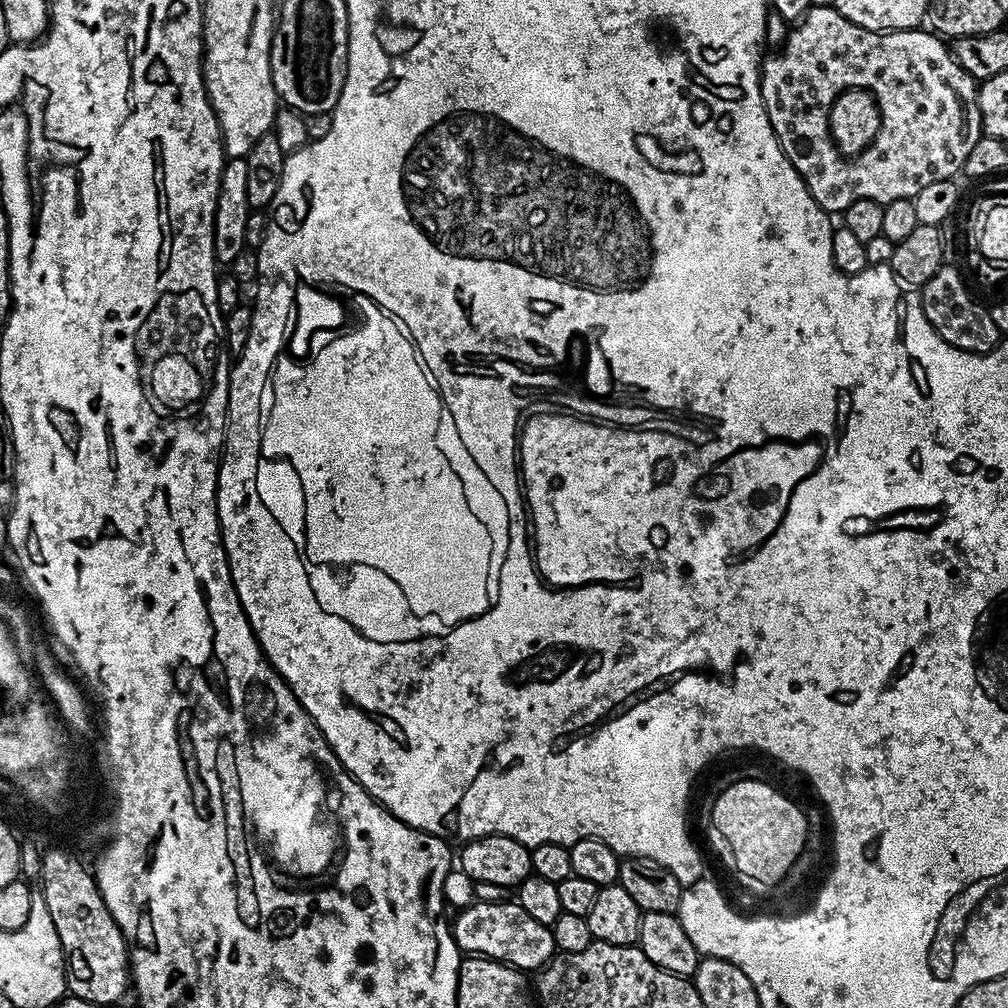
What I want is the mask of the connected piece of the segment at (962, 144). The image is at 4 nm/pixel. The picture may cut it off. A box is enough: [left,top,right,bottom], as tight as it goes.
[760,6,982,214]

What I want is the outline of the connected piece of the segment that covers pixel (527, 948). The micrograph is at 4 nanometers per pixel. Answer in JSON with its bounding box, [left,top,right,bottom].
[451,900,556,970]

